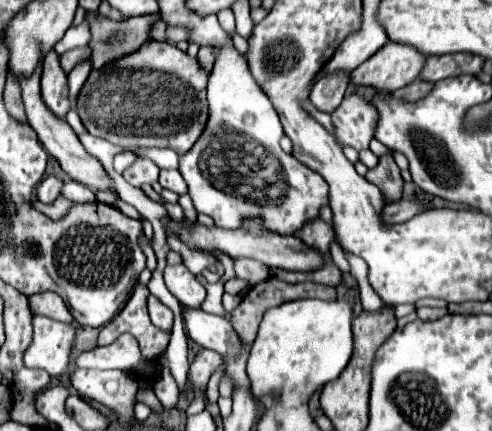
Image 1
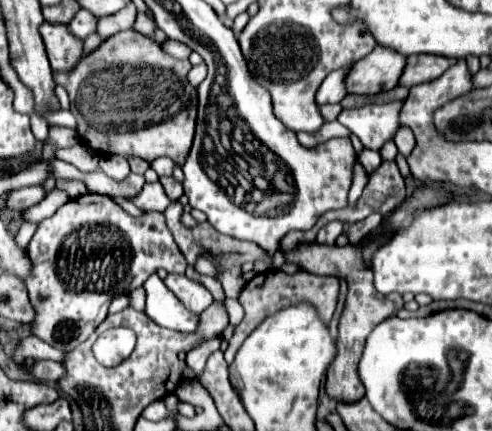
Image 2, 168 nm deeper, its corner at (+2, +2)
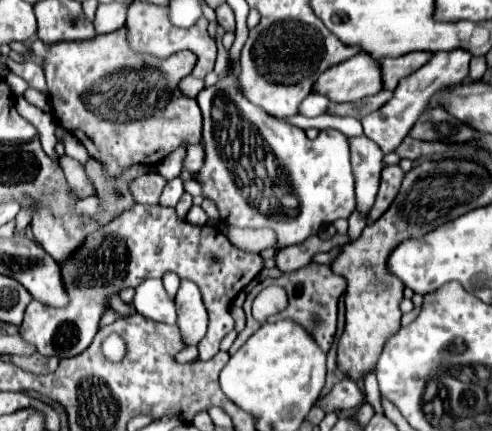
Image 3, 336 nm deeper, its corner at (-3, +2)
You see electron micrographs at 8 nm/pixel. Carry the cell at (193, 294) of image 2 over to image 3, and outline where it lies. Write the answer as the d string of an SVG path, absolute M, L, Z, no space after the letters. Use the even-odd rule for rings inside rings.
M186 280L180 284L180 290L176 294L176 312L178 312L176 326L180 328L182 342L186 346L196 346L206 334L208 314L200 290L198 286L194 286L194 282Z

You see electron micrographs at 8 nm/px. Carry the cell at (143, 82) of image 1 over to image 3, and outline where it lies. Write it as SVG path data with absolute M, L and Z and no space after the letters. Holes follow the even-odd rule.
M126 28L98 34L88 42L58 42L56 46L44 46L44 42L36 38L32 40L30 48L44 60L42 66L56 122L84 144L90 158L96 158L104 166L108 180L116 180L126 168L134 164L162 162L184 140L190 144L200 142L200 108L196 100L184 98L178 90L178 82L188 76L196 64L196 56L190 50L172 54L166 60L150 54L138 54L126 42Z

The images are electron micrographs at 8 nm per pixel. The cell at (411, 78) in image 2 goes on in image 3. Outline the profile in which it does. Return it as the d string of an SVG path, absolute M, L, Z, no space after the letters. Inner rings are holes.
M410 52L410 54L398 56L398 58L378 58L376 62L380 62L382 86L386 90L394 90L400 78L416 72L428 60L430 60L428 52Z

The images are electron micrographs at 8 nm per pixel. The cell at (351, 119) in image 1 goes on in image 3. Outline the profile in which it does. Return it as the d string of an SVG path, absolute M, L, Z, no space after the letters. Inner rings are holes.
M456 48L456 50L448 50L448 52L434 52L432 62L428 62L428 66L422 66L420 70L416 70L416 74L410 74L408 78L400 80L400 86L396 86L394 96L390 98L390 102L386 102L380 110L376 110L376 112L362 118L364 134L370 140L374 140L384 154L390 154L406 138L408 130L414 126L418 116L428 108L430 98L440 88L456 86L456 84L460 84L468 78L470 58L472 58L472 54L464 48Z

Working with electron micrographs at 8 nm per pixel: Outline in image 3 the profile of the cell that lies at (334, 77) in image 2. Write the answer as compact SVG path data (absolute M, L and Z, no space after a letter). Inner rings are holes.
M308 94L308 98L304 98L304 102L300 104L300 114L302 116L320 116L326 112L328 106L328 98L320 96L320 94Z

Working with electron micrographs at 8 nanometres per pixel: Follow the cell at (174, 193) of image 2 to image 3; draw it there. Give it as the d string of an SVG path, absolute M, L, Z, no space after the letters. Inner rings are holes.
M174 178L174 180L170 180L170 182L166 184L166 188L164 188L158 204L160 204L160 206L176 206L182 194L184 194L182 180L180 180L180 178Z

